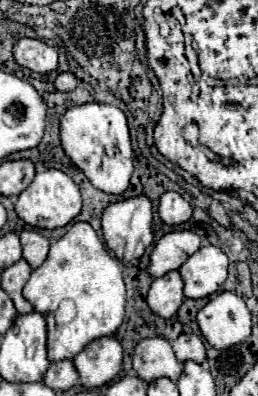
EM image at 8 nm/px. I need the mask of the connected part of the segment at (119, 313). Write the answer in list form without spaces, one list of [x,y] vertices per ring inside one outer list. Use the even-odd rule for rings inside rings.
[[[74,223],[62,239],[50,245],[50,253],[44,265],[32,271],[24,287],[24,297],[34,305],[38,313],[46,317],[48,357],[50,361],[60,361],[74,359],[74,355],[78,355],[90,341],[116,333],[124,317],[126,289],[118,259],[106,251],[96,231],[88,223]],[[64,299],[72,299],[78,313],[68,325],[58,325],[56,309]]]

